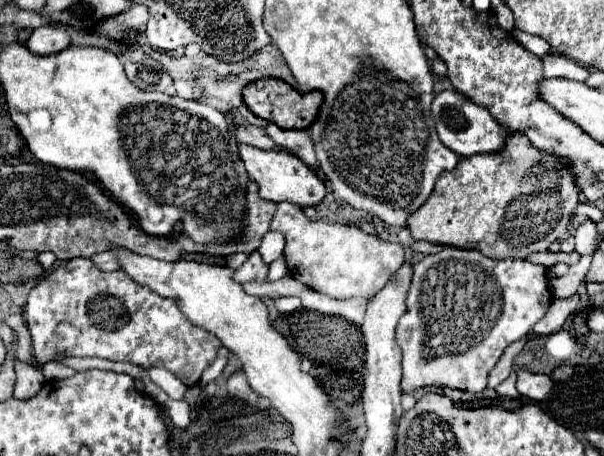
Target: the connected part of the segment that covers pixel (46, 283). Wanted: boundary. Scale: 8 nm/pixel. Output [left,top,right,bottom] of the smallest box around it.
[25,259,221,387]

